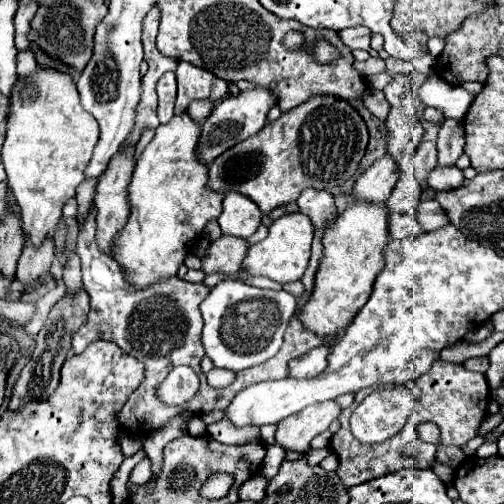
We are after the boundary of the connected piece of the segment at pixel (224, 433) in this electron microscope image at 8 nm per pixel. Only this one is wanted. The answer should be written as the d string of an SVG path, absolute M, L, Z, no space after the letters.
M228 419L212 424L208 428L208 434L223 444L249 444L249 442L261 442L261 434L257 426L235 427Z

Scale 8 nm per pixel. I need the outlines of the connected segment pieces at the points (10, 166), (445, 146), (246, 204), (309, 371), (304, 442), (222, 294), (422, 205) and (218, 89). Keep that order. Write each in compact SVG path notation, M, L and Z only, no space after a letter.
M39 68L29 78L19 78L13 88L9 116L7 116L7 136L1 148L1 162L7 172L7 188L11 190L21 218L21 230L25 238L39 246L61 222L63 204L75 196L75 188L83 182L83 172L93 156L93 148L99 140L97 120L81 108L79 92L69 74L57 70Z
M445 120L439 138L437 138L437 152L439 152L439 164L441 166L453 166L455 160L463 154L465 146L465 130L463 122L459 120Z
M227 192L223 198L223 210L217 222L223 234L249 238L261 224L261 210L247 196L239 192Z
M329 346L313 348L309 354L303 354L289 362L289 378L313 378L321 374L327 366Z
M321 402L303 408L295 416L287 416L287 420L277 424L275 430L275 444L283 446L285 450L305 454L309 450L309 442L329 428L331 422L337 420L341 414L341 406L337 402Z
M225 278L199 304L199 310L203 316L201 342L205 356L209 356L217 368L239 372L279 352L285 328L297 310L297 300L285 290L261 290L235 278Z
M421 200L417 204L417 210L415 210L415 218L419 220L419 226L427 232L431 230L437 230L441 228L443 224L449 224L445 212L441 210L441 206L435 202L435 200Z
M179 62L177 70L177 102L175 114L183 114L193 100L213 100L219 102L229 96L229 84L215 74L195 68L189 62Z

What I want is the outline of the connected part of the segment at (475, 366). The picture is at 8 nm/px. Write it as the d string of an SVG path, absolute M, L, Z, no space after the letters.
M483 356L483 358L471 358L471 360L467 360L463 366L465 366L467 370L473 370L473 372L481 372L481 374L485 374L487 368L489 368L489 358L487 358L487 356Z

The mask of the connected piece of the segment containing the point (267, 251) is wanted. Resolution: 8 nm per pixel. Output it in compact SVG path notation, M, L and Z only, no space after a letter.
M295 212L295 214L287 214L279 220L275 220L269 226L267 238L249 246L249 252L241 264L237 278L243 280L243 278L251 278L251 276L267 276L279 284L301 280L301 276L309 264L311 240L313 240L313 226L305 214Z

